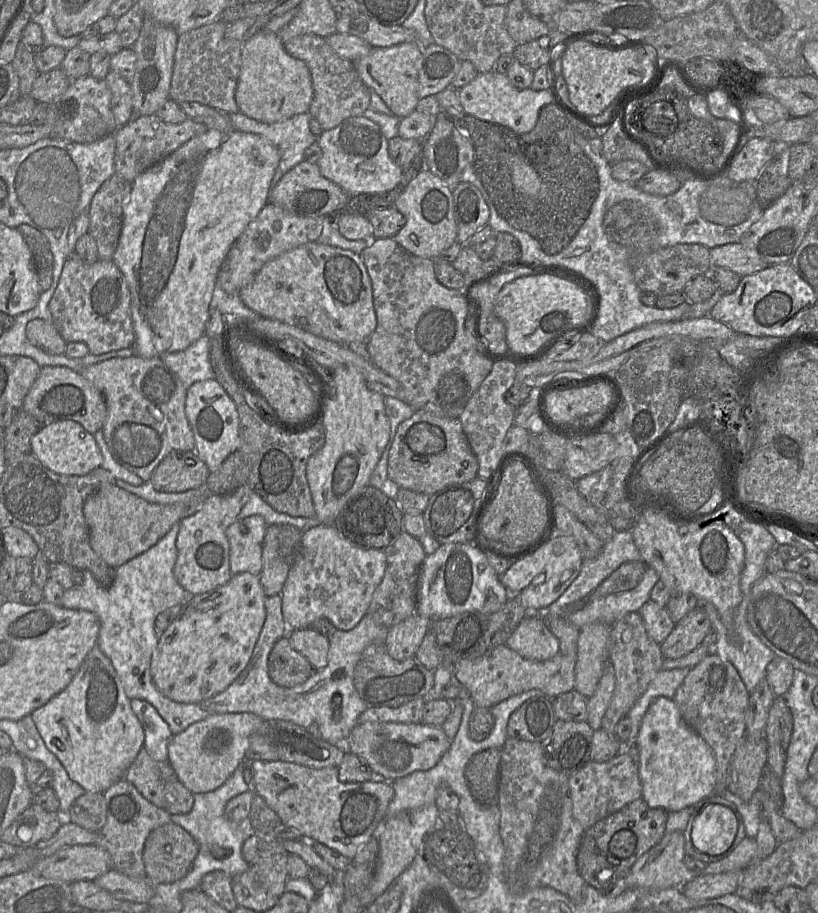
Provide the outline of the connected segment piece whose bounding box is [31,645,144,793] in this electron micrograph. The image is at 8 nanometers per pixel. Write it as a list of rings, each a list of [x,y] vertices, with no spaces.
[[[95,646],[86,656],[70,684],[31,717],[45,746],[61,762],[69,778],[88,793],[104,793],[124,779],[140,749],[144,730],[111,660]]]

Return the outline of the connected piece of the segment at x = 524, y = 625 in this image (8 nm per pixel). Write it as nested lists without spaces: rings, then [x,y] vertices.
[[[527,613],[506,645],[523,658],[533,661],[545,661],[560,652],[558,639],[539,613]]]

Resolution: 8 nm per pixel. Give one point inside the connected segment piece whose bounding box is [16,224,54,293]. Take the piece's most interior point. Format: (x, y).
(39, 246)

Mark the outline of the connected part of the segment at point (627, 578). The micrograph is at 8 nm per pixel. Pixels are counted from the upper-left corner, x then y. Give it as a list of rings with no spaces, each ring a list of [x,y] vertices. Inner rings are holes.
[[[643,560],[624,562],[589,597],[599,598],[613,593],[630,591],[641,582],[646,569],[647,565]]]

